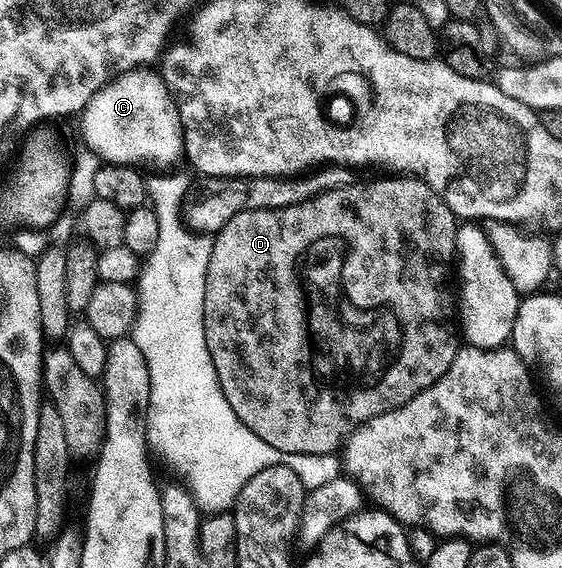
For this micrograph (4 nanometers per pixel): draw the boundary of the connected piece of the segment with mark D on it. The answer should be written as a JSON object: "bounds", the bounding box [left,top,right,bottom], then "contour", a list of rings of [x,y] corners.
{"bounds":[204,174,462,456],"contour":[[[396,174],[393,180],[368,180],[347,184],[334,190],[320,192],[312,200],[307,200],[294,206],[285,208],[275,208],[274,210],[246,210],[242,214],[234,214],[226,226],[222,226],[220,231],[215,233],[212,249],[210,250],[210,266],[206,266],[206,298],[204,299],[204,333],[206,334],[206,346],[210,350],[210,358],[214,362],[214,370],[218,374],[218,383],[226,402],[230,402],[230,410],[238,414],[238,418],[250,430],[254,430],[257,440],[274,446],[274,450],[282,450],[286,454],[318,454],[319,456],[330,456],[341,451],[342,445],[348,437],[360,427],[361,424],[370,422],[370,418],[378,418],[378,414],[386,414],[422,394],[426,386],[434,386],[446,370],[450,370],[450,362],[458,354],[462,347],[462,333],[458,327],[458,300],[454,295],[454,257],[456,256],[456,229],[458,227],[458,218],[442,202],[442,198],[435,190],[423,180],[412,174]]]}

